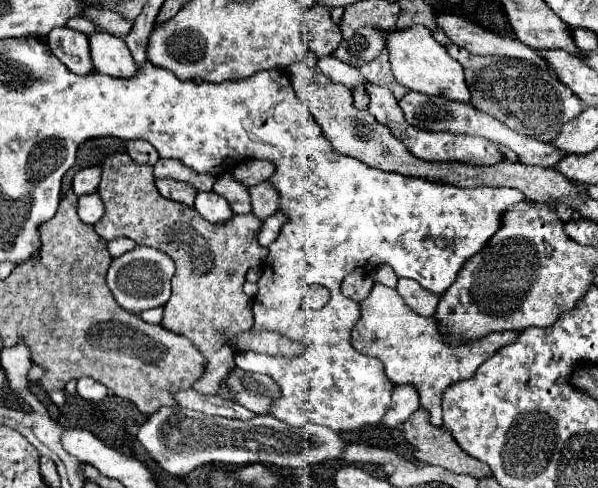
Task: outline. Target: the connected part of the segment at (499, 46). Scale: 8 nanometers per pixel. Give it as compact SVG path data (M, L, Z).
M435 14L435 24L451 38L453 44L469 50L471 54L479 56L509 56L509 58L525 58L545 70L549 66L539 58L537 50L525 46L519 40L501 38L489 30L483 30L481 26L469 22L463 16L457 14Z

